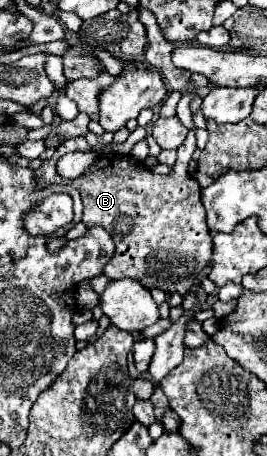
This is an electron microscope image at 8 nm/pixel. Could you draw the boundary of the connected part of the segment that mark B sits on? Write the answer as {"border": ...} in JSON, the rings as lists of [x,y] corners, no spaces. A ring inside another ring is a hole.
{"border":[[[189,131],[185,143],[177,149],[177,161],[169,175],[155,175],[141,165],[121,171],[121,157],[109,155],[99,157],[93,169],[83,177],[69,181],[59,177],[55,171],[59,157],[73,151],[73,139],[65,139],[57,147],[55,155],[47,159],[35,173],[41,187],[53,183],[71,183],[81,191],[83,223],[87,227],[101,225],[115,241],[115,255],[103,271],[109,279],[131,277],[147,289],[159,287],[165,293],[185,295],[193,287],[199,271],[211,259],[213,251],[211,233],[205,223],[205,209],[201,203],[201,187],[187,169],[195,149],[195,131]]]}

